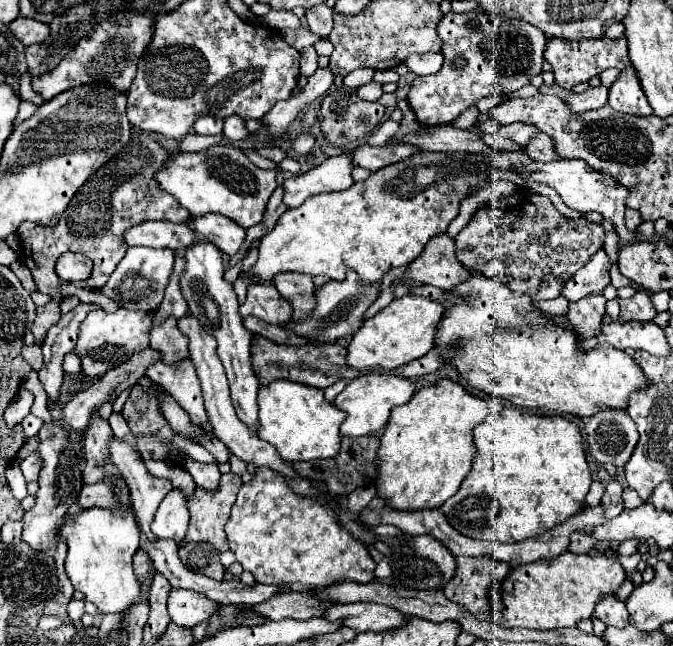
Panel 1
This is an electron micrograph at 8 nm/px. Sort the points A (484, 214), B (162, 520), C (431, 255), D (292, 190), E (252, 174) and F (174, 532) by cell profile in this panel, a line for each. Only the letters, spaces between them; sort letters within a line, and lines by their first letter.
A
B F
C
D
E

